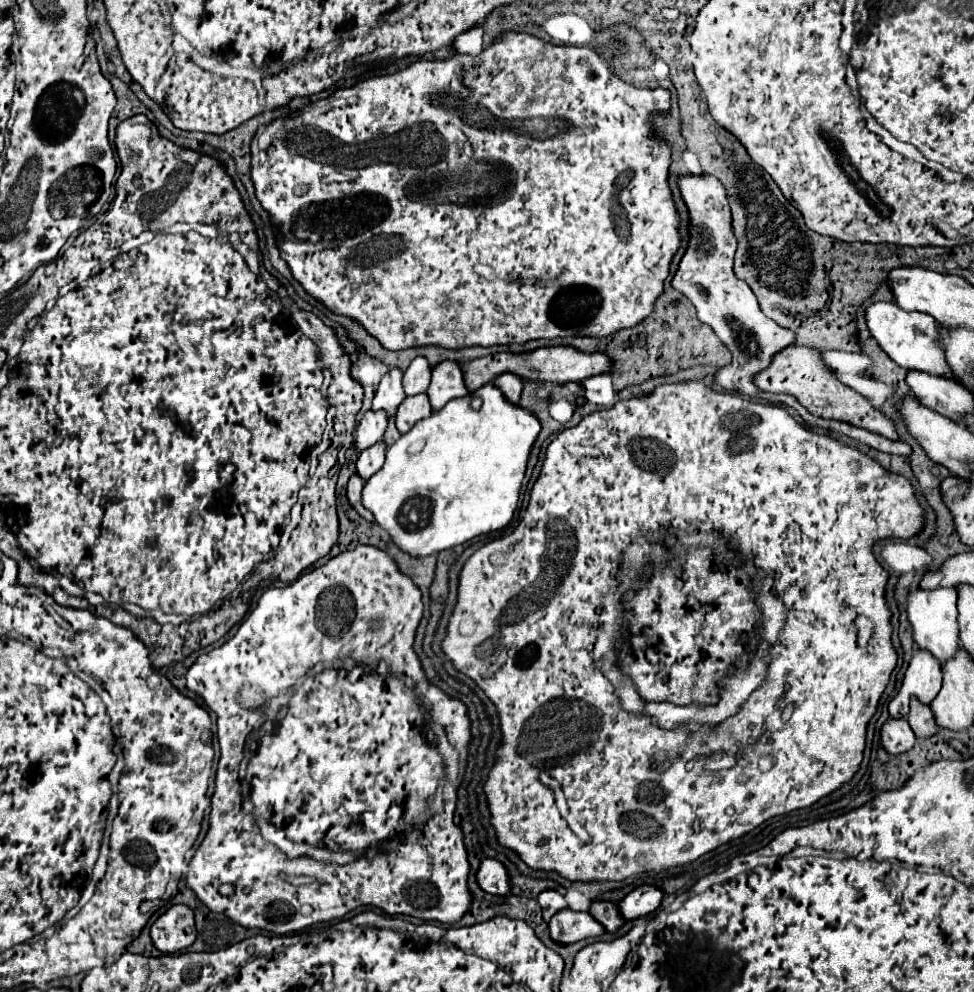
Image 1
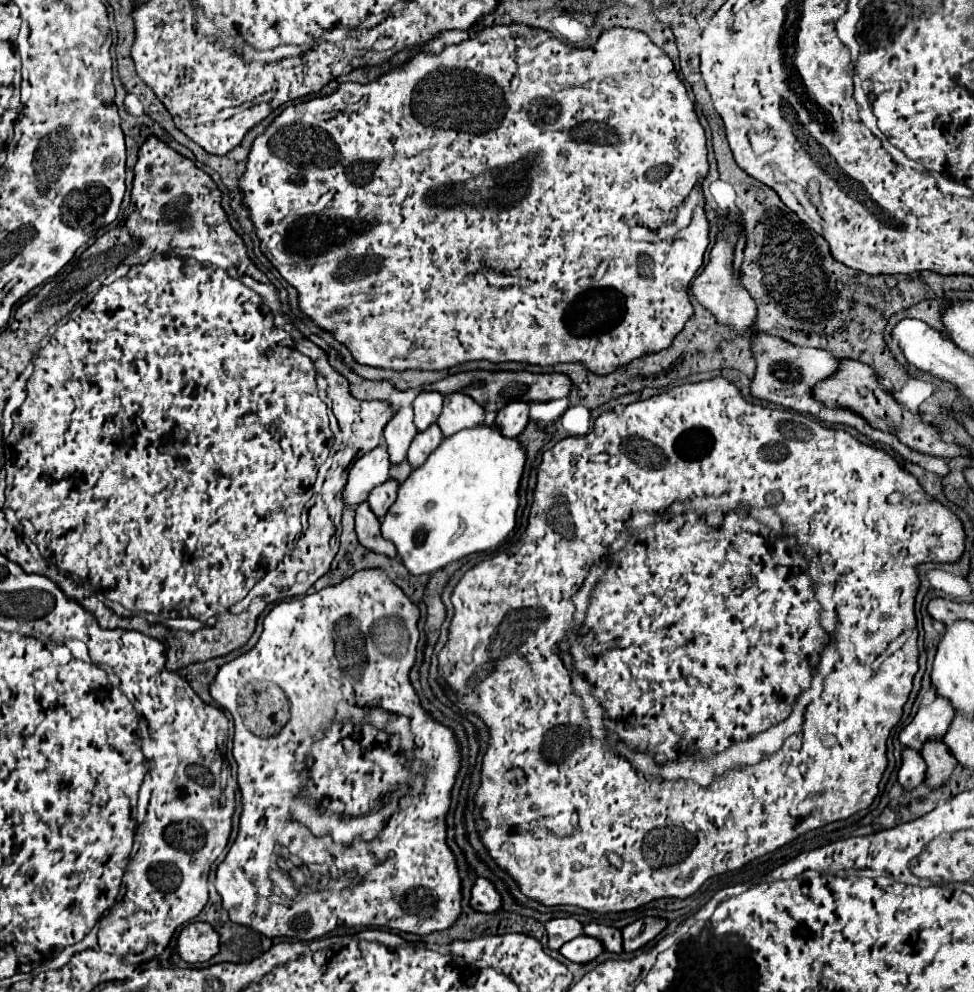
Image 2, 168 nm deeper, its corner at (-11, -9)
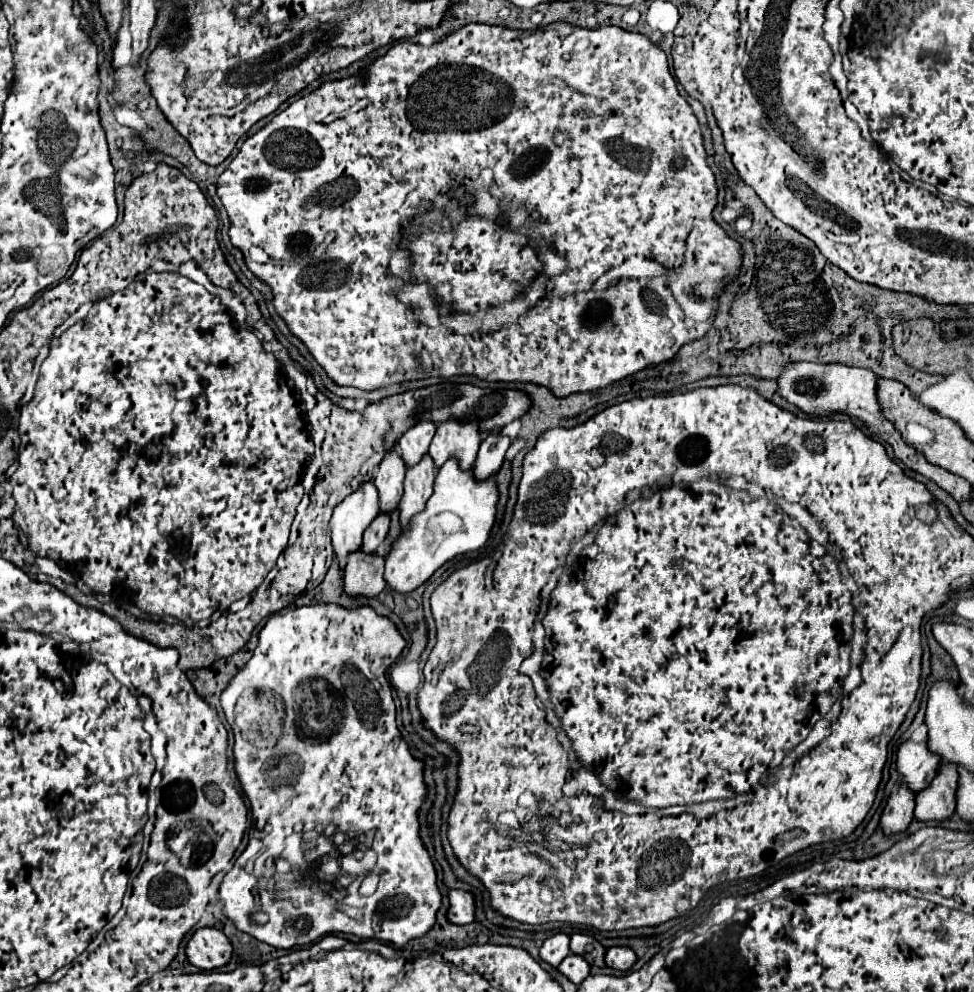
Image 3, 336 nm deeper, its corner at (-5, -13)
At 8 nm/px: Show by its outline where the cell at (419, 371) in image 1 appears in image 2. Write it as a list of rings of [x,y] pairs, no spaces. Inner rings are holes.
[[[420,391],[412,403],[414,407],[414,423],[418,431],[424,431],[430,423],[434,423],[442,411],[442,395],[436,391]]]

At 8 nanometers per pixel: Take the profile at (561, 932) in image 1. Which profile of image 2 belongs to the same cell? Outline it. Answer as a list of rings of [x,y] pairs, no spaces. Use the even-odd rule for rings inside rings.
[[[584,933],[580,937],[574,937],[572,941],[566,941],[560,947],[560,953],[574,963],[588,963],[594,957],[598,957],[602,951],[604,951],[604,947],[600,945],[600,941],[596,941],[596,937],[584,935]]]

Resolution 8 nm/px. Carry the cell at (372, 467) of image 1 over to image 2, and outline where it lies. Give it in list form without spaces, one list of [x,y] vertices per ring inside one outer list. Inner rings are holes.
[[[388,479],[384,481],[384,485],[376,485],[376,489],[372,489],[372,493],[368,495],[368,503],[370,503],[370,509],[376,513],[376,517],[386,515],[386,511],[396,499],[396,489],[398,489],[396,479]]]

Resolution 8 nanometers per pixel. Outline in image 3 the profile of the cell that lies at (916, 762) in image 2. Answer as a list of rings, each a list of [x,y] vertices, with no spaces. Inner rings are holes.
[[[898,783],[896,791],[890,795],[888,805],[882,813],[880,829],[888,837],[904,833],[910,821],[914,819],[912,813],[914,813],[914,793],[908,787],[904,787],[904,783]]]

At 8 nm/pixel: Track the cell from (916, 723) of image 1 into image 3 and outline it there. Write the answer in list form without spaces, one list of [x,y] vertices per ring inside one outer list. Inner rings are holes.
[[[956,765],[942,767],[934,781],[916,795],[916,821],[948,821],[956,809],[958,773]]]

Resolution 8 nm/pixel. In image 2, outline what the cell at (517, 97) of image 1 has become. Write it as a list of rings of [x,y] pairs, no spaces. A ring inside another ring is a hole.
[[[494,25],[482,29],[476,39],[448,45],[440,55],[418,53],[408,65],[382,75],[378,81],[366,85],[342,83],[338,91],[328,97],[316,97],[286,107],[254,141],[248,155],[248,167],[240,177],[240,189],[244,191],[244,203],[250,209],[252,223],[264,247],[274,233],[280,235],[278,257],[268,255],[268,259],[280,275],[296,287],[302,311],[312,317],[318,327],[332,331],[334,337],[352,351],[358,363],[404,371],[446,369],[478,359],[488,359],[492,363],[520,361],[538,365],[582,361],[590,371],[606,375],[646,351],[666,349],[692,315],[688,285],[708,247],[708,223],[702,209],[692,215],[690,227],[682,229],[678,237],[668,237],[660,243],[632,241],[630,227],[640,223],[656,229],[660,223],[668,223],[674,217],[674,207],[706,173],[706,137],[694,113],[694,103],[690,101],[684,83],[676,77],[670,57],[658,49],[648,35],[634,29],[614,27],[604,31],[594,47],[578,49],[562,43],[544,29]],[[516,71],[522,85],[510,93],[508,83]],[[474,183],[476,203],[466,203],[474,195]],[[606,257],[612,257],[608,269],[604,277],[596,281],[596,267]]]

